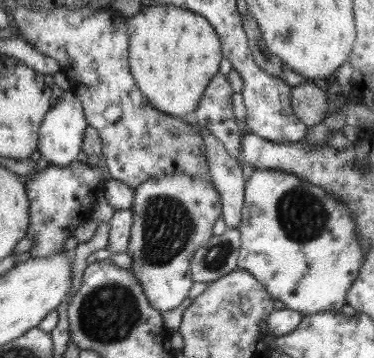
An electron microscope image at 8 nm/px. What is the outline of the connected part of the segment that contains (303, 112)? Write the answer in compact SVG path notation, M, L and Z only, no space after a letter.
M302 82L290 88L292 112L305 126L310 128L324 119L327 111L327 93L312 82Z

